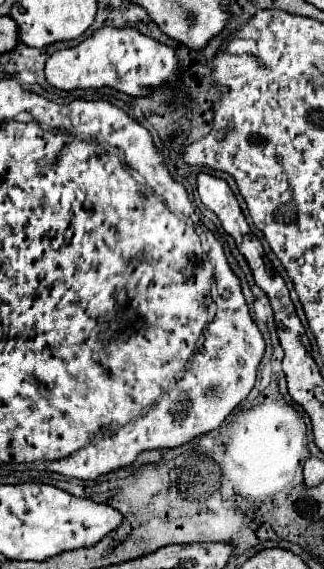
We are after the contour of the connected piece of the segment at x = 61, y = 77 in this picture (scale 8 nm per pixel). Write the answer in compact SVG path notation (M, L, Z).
M98 28L90 38L74 48L64 48L48 56L44 66L46 82L58 90L110 86L128 96L148 96L152 88L172 82L178 76L178 58L166 44L140 34L134 28Z

